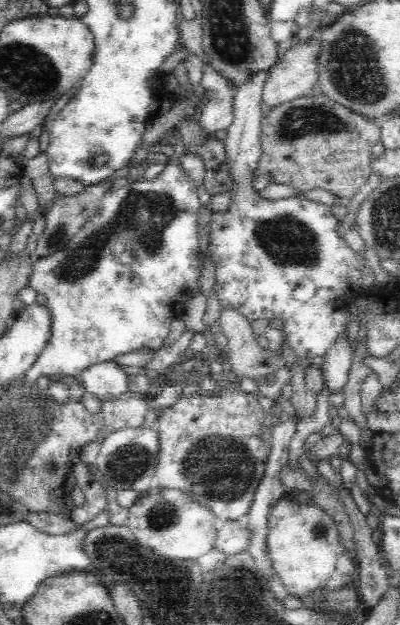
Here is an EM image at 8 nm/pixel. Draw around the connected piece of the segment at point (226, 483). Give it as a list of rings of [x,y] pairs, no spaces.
[[[277,370],[277,372],[275,372],[275,376],[267,375],[254,381],[257,383],[257,390],[251,393],[245,393],[245,391],[242,391],[241,388],[239,388],[239,386],[235,383],[226,382],[221,384],[221,388],[217,393],[210,394],[200,390],[191,394],[191,396],[181,394],[174,404],[170,407],[164,408],[159,416],[154,416],[154,419],[156,419],[159,424],[158,431],[161,432],[161,444],[159,447],[158,463],[155,471],[155,478],[157,478],[159,486],[163,488],[175,489],[176,491],[184,492],[187,496],[191,496],[191,500],[195,500],[195,502],[209,507],[220,522],[226,519],[235,519],[241,518],[241,516],[247,516],[250,511],[251,505],[254,501],[256,488],[258,487],[260,480],[263,478],[265,462],[268,457],[267,447],[265,447],[265,445],[257,439],[257,435],[255,435],[257,428],[261,426],[262,421],[264,420],[264,412],[261,407],[261,403],[259,402],[263,400],[263,398],[270,398],[271,400],[280,398],[281,388],[283,388],[285,384],[290,384],[289,371]]]

